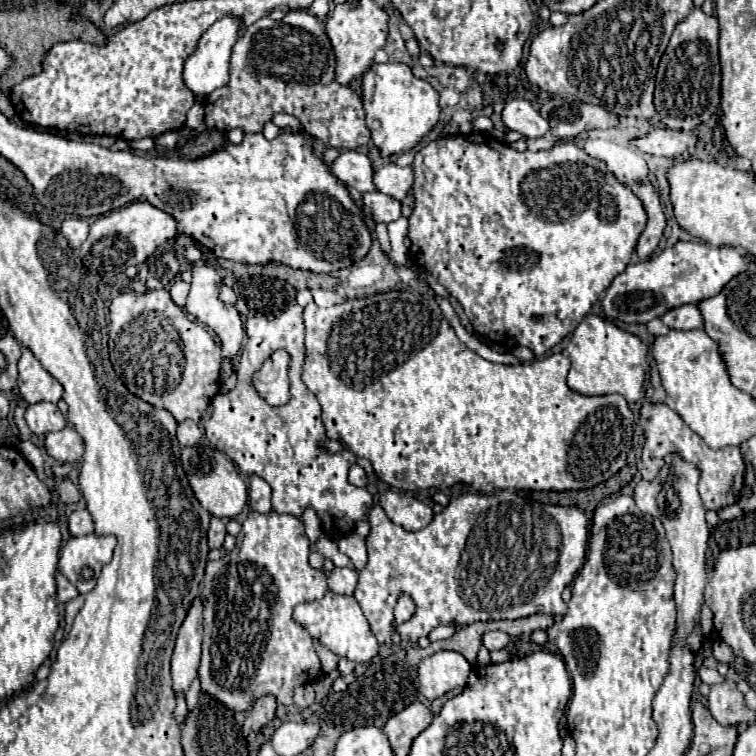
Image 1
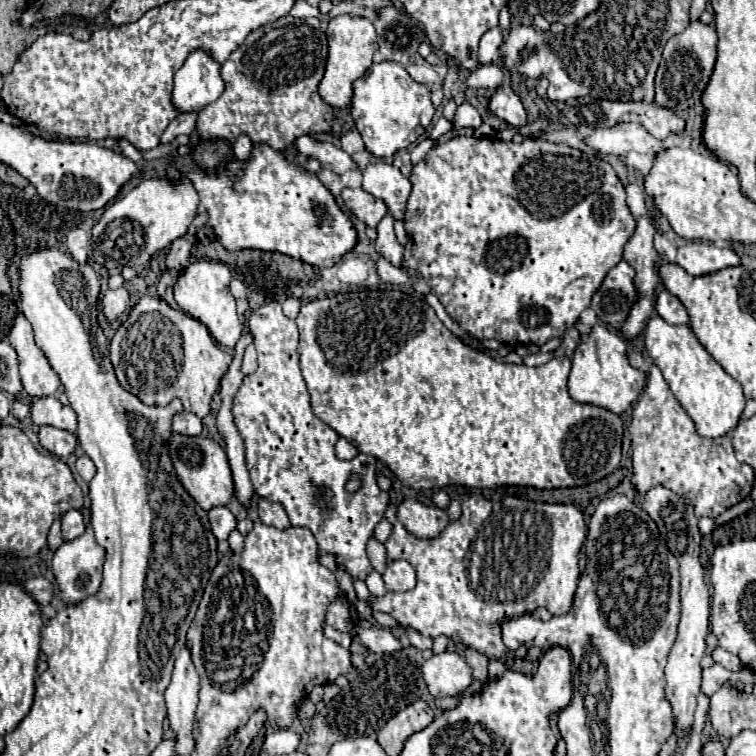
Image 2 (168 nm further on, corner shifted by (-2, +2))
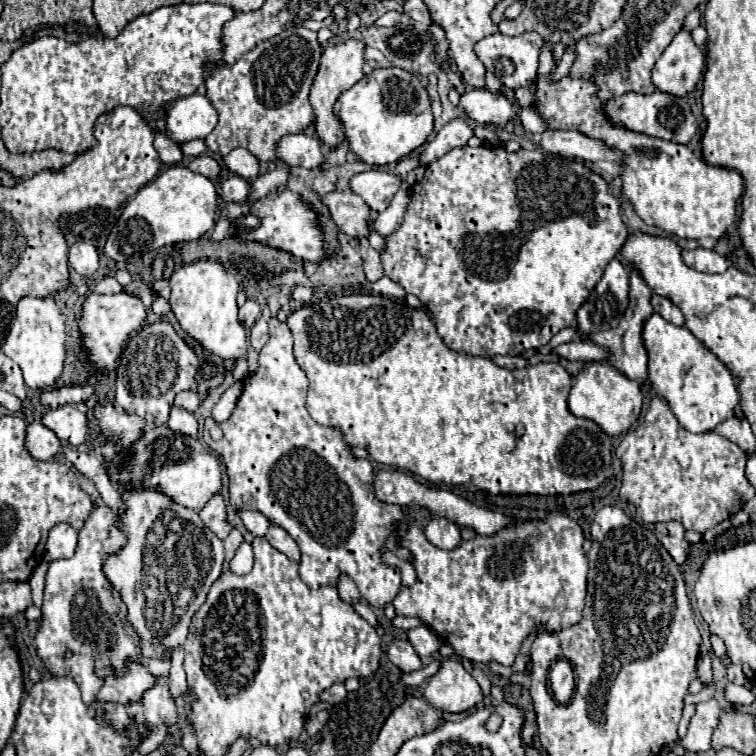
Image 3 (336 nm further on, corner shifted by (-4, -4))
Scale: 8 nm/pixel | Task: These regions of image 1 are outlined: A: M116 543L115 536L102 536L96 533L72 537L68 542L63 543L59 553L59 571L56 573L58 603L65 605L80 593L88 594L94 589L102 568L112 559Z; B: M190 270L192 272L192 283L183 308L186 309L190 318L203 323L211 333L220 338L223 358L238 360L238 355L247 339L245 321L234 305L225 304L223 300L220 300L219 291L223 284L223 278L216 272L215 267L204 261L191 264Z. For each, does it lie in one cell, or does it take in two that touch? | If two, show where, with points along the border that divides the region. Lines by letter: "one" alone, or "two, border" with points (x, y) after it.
A: two, border (59, 570), (69, 581), (80, 592)
B: one

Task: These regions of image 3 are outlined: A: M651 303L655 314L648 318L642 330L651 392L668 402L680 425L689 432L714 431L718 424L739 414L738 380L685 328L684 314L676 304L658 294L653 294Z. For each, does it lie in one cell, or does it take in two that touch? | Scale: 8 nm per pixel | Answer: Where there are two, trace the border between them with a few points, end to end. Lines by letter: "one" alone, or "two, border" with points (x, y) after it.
A: two, border (655, 313), (659, 313), (675, 325), (683, 326)

